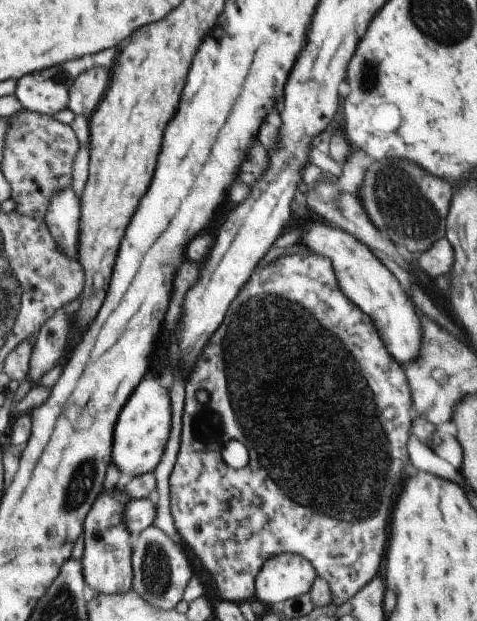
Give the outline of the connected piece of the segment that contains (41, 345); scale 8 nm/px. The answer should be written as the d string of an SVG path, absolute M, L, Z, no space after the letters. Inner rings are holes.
M66 305L60 307L35 335L33 350L29 361L28 377L32 387L40 385L41 377L52 370L58 364L68 341L68 331L70 331L70 319Z

